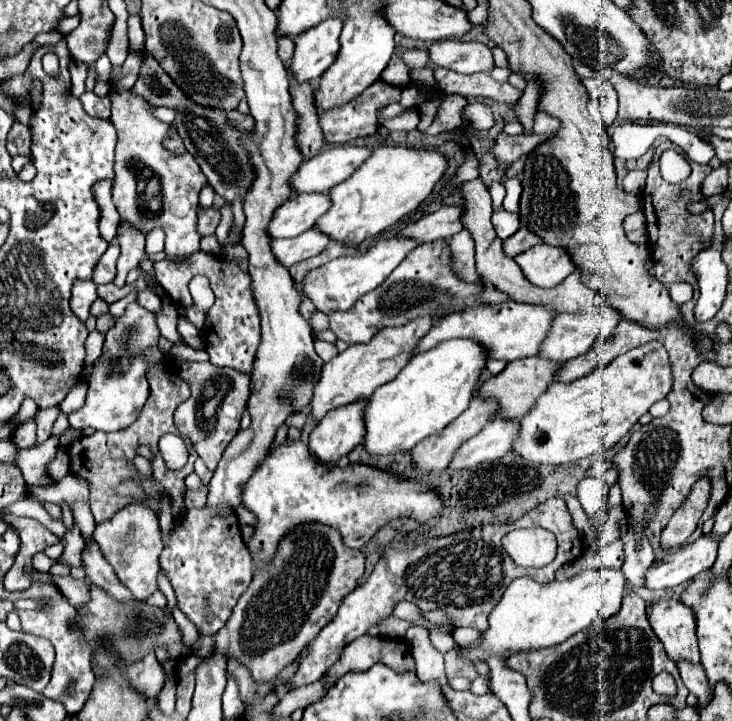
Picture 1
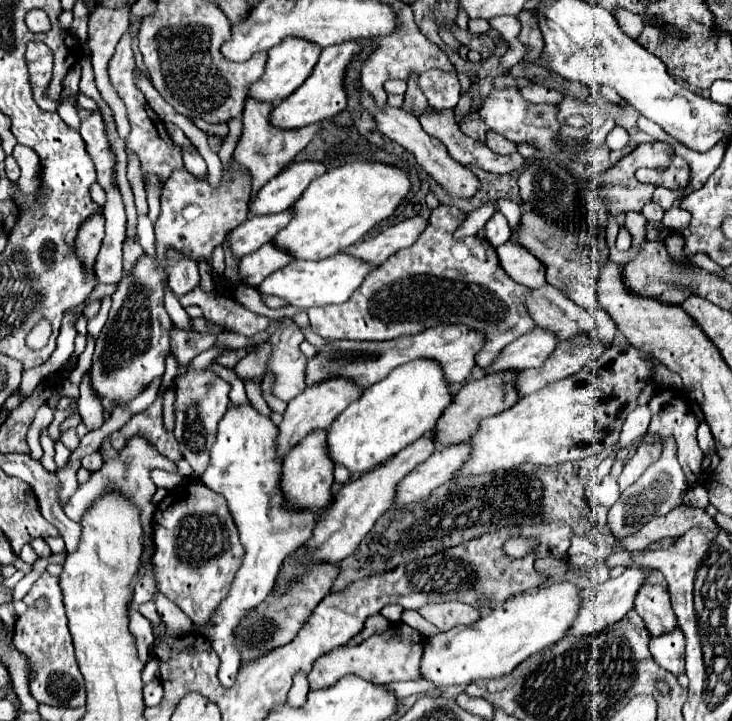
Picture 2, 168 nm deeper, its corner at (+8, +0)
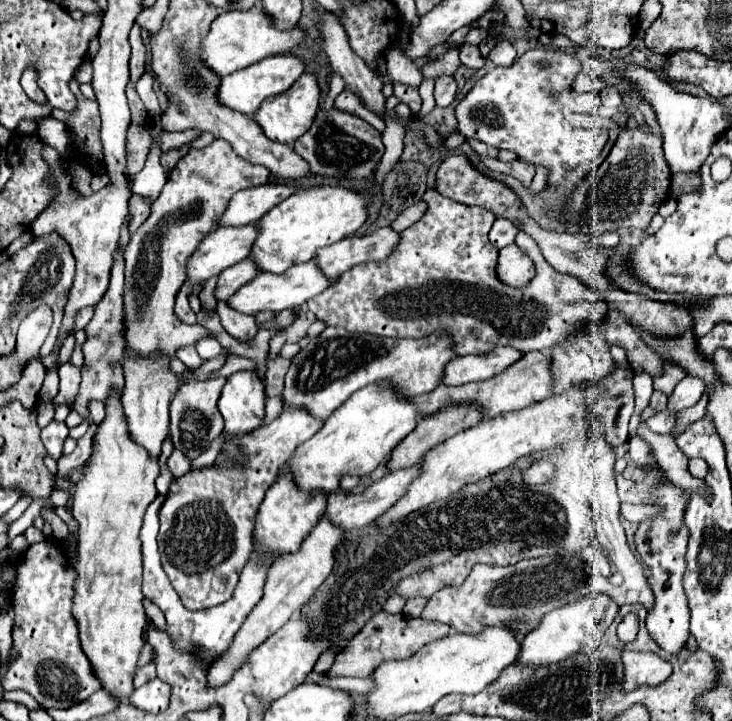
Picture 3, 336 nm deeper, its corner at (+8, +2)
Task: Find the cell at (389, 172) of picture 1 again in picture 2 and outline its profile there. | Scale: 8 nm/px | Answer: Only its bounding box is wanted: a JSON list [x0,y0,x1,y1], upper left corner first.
[273,161,411,259]

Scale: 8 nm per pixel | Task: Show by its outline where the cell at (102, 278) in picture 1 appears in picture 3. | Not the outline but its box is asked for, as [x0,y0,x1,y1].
[73,247,125,417]

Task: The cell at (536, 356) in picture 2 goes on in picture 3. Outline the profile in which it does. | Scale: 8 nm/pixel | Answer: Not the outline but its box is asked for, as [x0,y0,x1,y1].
[443,347,523,385]

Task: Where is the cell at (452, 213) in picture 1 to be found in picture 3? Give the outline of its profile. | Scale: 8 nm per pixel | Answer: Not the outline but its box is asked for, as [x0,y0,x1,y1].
[315,227,401,279]

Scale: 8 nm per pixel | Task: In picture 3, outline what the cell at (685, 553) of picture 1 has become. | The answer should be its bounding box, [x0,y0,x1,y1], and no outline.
[517,595,619,667]

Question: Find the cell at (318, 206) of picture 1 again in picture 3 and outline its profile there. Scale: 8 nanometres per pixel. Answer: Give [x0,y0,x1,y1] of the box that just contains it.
[187,227,259,285]

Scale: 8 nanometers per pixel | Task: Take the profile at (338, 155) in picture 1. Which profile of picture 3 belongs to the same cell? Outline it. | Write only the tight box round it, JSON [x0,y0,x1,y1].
[219,183,297,225]

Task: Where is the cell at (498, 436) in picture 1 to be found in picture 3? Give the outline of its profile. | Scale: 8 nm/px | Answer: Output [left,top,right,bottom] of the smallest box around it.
[325,465,419,531]

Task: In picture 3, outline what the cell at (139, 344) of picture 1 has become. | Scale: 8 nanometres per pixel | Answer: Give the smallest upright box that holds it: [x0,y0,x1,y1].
[123,139,269,363]

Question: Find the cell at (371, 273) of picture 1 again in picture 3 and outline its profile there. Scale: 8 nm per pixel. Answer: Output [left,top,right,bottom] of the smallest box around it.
[229,259,335,315]

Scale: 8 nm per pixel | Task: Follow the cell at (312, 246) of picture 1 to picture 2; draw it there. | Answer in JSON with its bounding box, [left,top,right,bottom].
[239,245,291,287]

